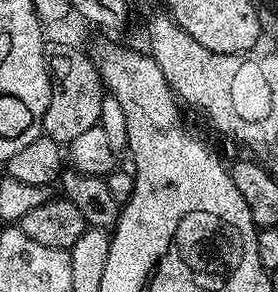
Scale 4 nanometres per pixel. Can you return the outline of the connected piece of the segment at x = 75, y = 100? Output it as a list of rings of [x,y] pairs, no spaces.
[[[55,44],[46,49],[45,59],[47,61],[47,73],[51,79],[51,97],[49,106],[45,110],[43,119],[43,135],[53,138],[61,146],[66,146],[73,142],[84,130],[96,127],[101,114],[102,100],[105,95],[103,79],[99,76],[99,69],[96,61],[91,60],[79,48],[74,48],[71,44]]]

